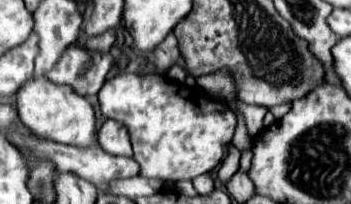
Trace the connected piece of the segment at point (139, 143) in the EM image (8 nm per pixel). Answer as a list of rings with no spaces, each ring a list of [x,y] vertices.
[[[120,73],[102,85],[98,99],[102,115],[106,119],[114,119],[126,125],[134,149],[134,159],[140,165],[140,175],[158,179],[162,183],[192,181],[202,173],[210,173],[214,167],[222,163],[226,145],[232,141],[236,131],[236,113],[226,103],[210,97],[208,93],[202,93],[202,89],[198,87],[188,87],[170,81],[168,77],[162,77],[158,73],[148,75]]]

